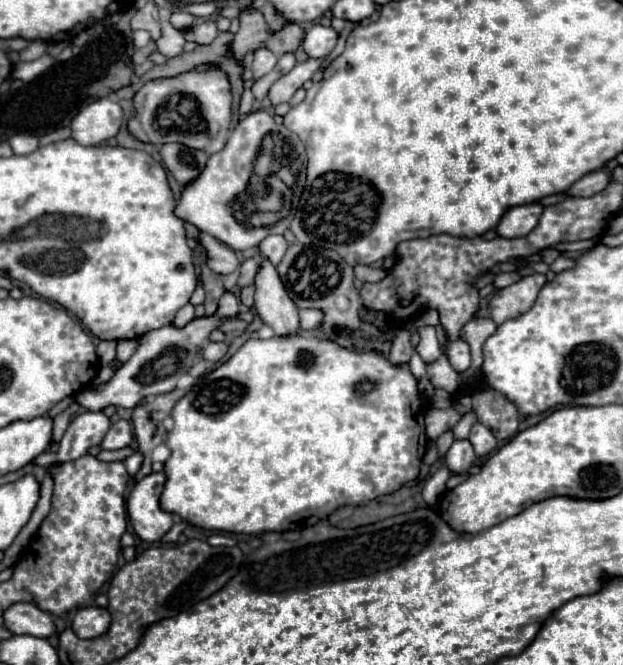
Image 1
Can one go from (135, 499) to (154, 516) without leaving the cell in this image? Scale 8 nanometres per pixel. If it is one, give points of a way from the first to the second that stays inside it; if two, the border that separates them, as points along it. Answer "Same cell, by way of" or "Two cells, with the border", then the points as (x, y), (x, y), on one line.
Same cell, by way of (135, 504)

